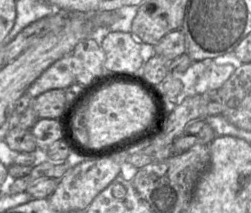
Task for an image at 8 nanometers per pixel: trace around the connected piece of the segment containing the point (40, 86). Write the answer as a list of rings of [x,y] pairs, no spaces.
[[[68,54],[47,68],[28,88],[27,94],[36,98],[40,94],[52,90],[65,90],[74,83],[72,55]]]

